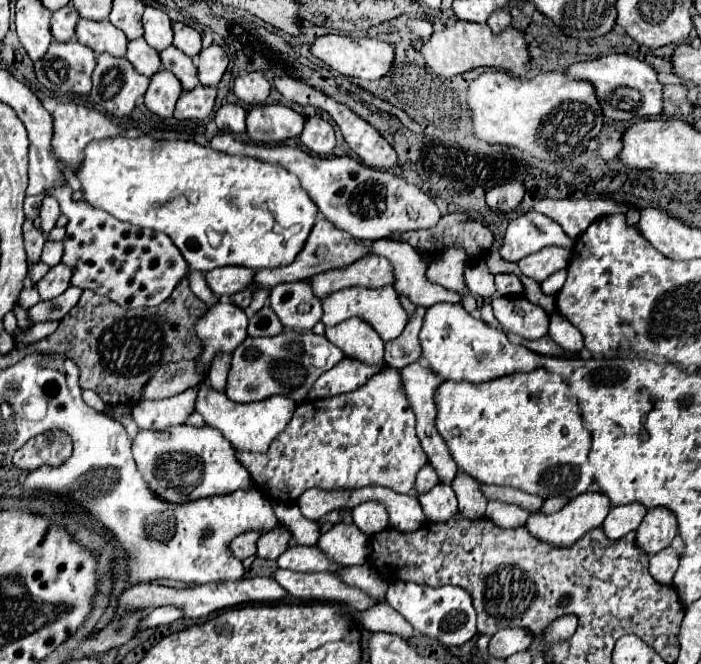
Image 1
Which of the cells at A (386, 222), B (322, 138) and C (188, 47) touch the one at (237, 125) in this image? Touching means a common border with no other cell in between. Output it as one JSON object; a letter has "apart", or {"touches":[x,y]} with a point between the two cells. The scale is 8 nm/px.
{"A":{"touches":[226,132]},"B":"apart","C":"apart"}

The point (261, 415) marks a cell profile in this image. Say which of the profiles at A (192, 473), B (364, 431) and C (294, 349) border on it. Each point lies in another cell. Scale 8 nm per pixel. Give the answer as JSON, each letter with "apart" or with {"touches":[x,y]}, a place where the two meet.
{"A":{"touches":[222,436]},"B":{"touches":[273,440]},"C":{"touches":[260,400]}}

